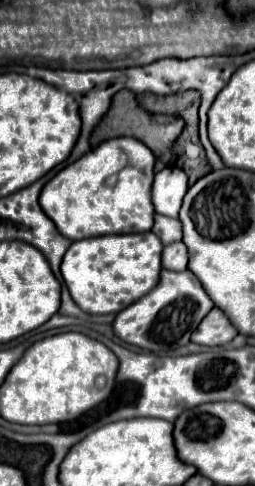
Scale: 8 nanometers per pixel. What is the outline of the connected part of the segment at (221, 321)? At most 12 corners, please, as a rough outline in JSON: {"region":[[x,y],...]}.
{"region":[[218,308],[200,322],[192,342],[224,346],[238,330]]}

